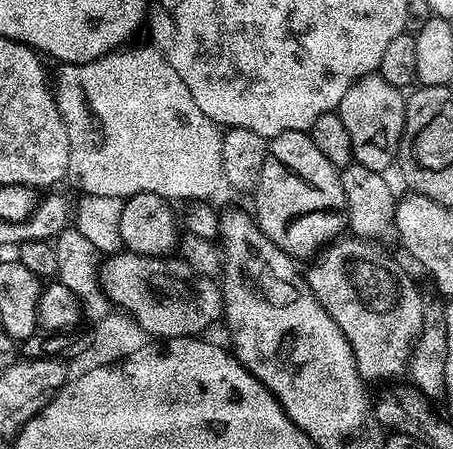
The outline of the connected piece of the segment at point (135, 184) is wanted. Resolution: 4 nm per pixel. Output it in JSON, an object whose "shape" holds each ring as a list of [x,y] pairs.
{"shape":[[[145,44],[145,46],[133,45],[131,48],[121,48],[111,54],[104,54],[96,58],[93,62],[66,62],[57,65],[56,78],[54,74],[54,97],[56,107],[66,124],[66,136],[70,144],[70,164],[66,175],[67,181],[73,182],[80,189],[81,195],[89,194],[90,196],[114,196],[115,198],[129,198],[131,194],[141,194],[150,192],[157,194],[169,200],[175,198],[184,198],[183,200],[193,199],[211,199],[211,194],[216,194],[224,182],[224,173],[222,172],[222,140],[224,135],[221,127],[198,108],[194,96],[190,96],[190,88],[179,78],[178,72],[170,68],[170,60],[162,56],[162,52],[157,46]]]}

